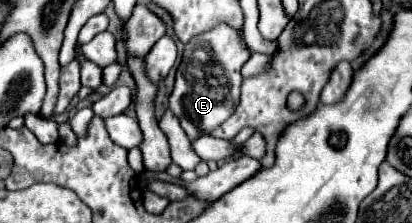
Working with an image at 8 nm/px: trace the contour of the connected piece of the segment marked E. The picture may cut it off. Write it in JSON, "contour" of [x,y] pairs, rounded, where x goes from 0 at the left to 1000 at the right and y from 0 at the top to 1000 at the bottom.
{"contour":[[[532,103],[527,121],[483,148],[449,193],[444,274],[425,336],[425,399],[410,435],[410,480],[434,525],[434,552],[459,623],[483,614],[483,596],[507,596],[561,525],[570,471],[580,462],[585,300],[604,247],[609,229],[590,184],[590,148],[551,103]]]}

